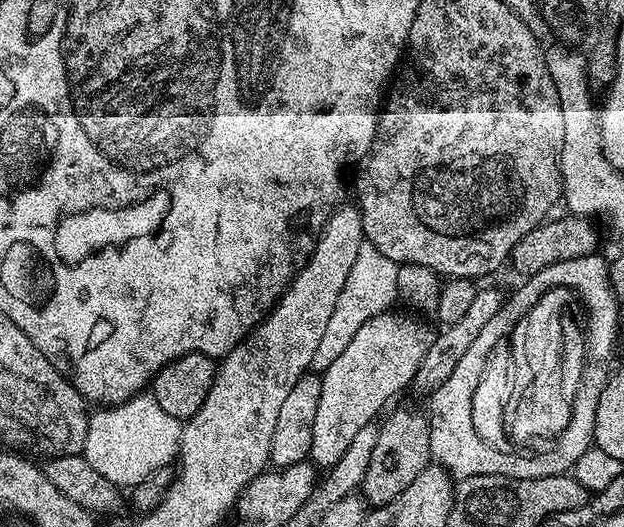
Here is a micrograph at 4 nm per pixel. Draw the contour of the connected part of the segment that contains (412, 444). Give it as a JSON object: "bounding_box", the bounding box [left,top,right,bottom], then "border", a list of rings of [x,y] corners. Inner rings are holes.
{"bounding_box":[361,407,432,508],"border":[[[399,407],[387,420],[379,423],[377,445],[373,445],[373,457],[369,459],[369,469],[365,473],[365,481],[361,495],[372,508],[391,503],[421,474],[426,467],[432,466],[431,442],[428,416],[411,407]]]}

